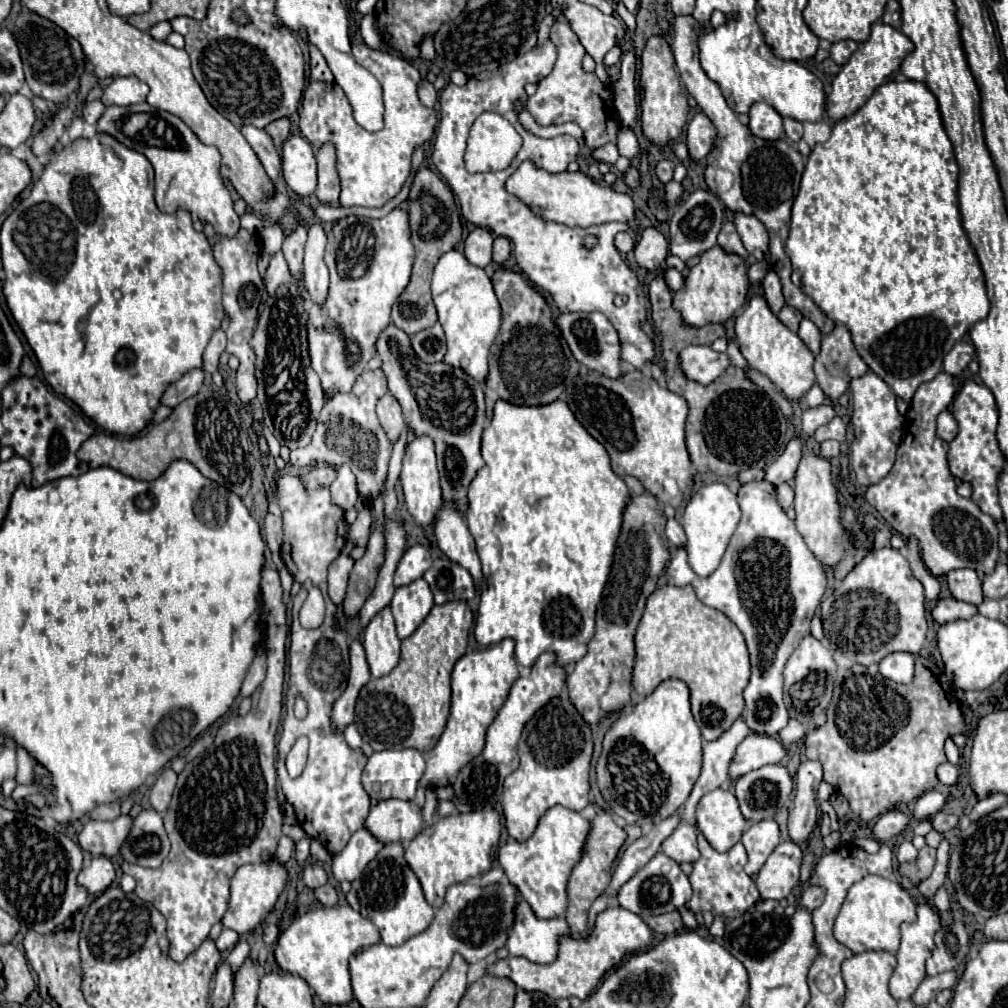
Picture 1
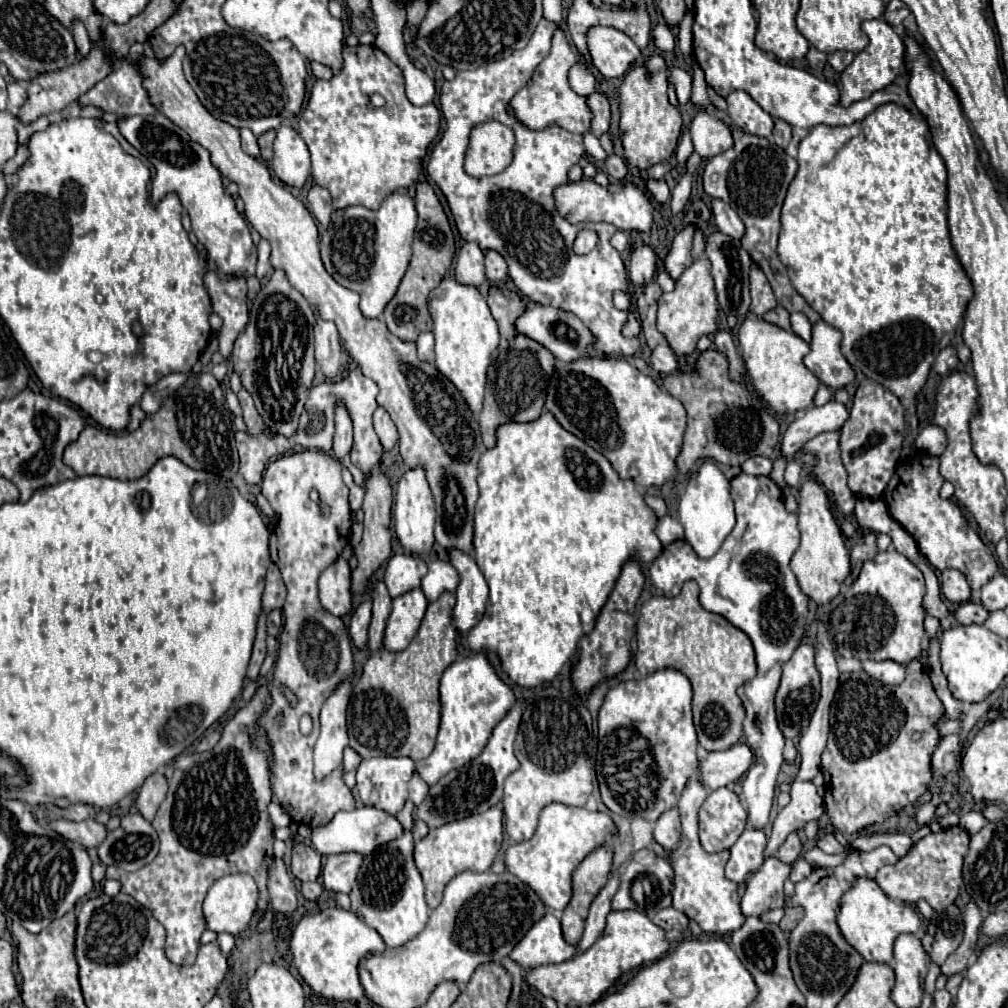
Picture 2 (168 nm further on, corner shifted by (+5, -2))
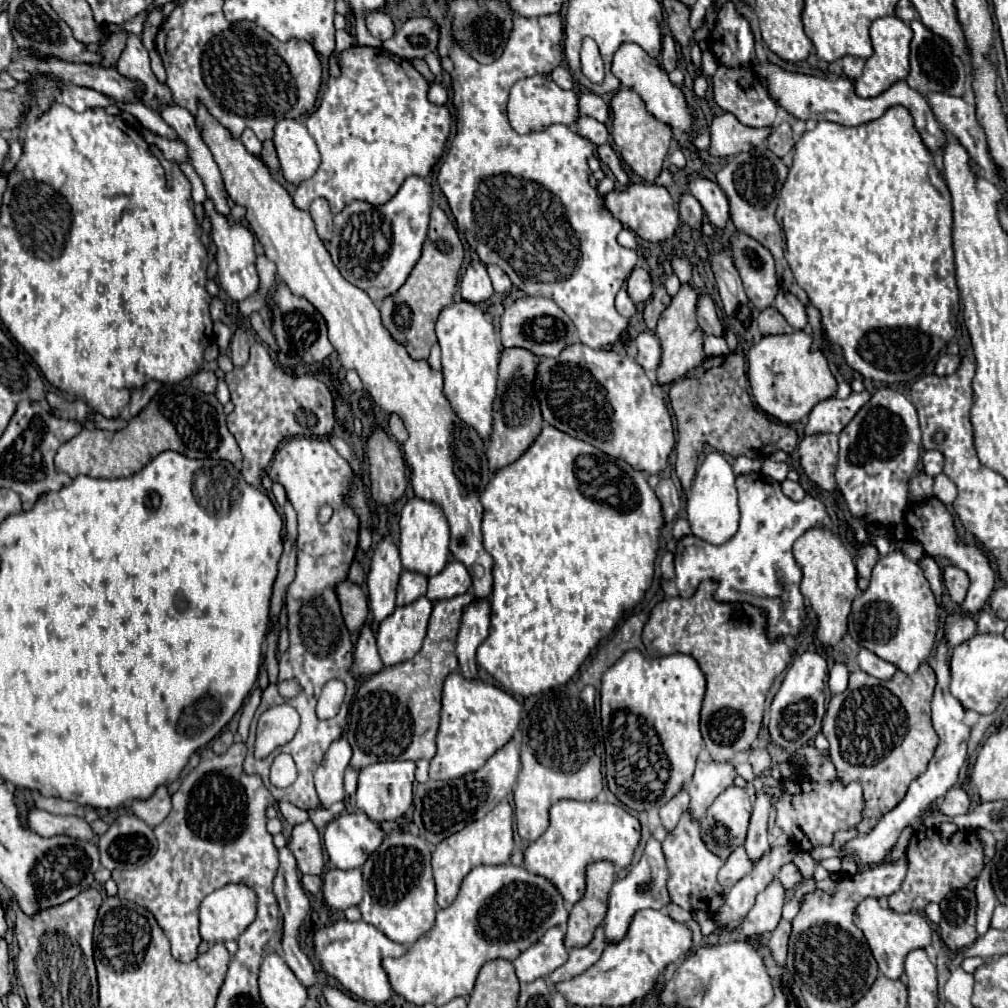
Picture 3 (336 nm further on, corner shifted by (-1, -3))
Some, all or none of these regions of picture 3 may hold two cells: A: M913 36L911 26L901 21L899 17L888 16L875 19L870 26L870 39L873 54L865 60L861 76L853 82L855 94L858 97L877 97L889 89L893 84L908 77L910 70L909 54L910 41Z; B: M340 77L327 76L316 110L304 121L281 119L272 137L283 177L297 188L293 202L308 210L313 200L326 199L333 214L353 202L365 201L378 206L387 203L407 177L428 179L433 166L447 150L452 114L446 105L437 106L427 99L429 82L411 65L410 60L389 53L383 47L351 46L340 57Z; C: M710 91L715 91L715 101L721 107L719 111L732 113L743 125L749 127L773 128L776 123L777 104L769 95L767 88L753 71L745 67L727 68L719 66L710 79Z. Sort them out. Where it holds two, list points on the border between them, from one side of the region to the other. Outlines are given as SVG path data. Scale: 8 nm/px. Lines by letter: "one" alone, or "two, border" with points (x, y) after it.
A: one
B: two, border (303, 121), (302, 123), (306, 131), (316, 144), (320, 162), (314, 173), (297, 186)
C: one

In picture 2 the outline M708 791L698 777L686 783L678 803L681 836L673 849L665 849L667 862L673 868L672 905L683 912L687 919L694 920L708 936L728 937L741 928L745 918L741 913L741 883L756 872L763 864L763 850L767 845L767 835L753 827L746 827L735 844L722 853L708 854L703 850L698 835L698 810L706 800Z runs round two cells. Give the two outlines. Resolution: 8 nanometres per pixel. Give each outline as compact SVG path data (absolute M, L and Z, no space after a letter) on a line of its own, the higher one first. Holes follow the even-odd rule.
M694 776L686 783L678 803L680 812L681 836L673 849L665 849L667 862L673 868L672 905L683 912L687 919L694 920L708 936L728 937L736 929L741 928L745 918L741 913L740 884L730 882L724 874L725 865L730 853L708 854L703 850L698 835L698 810L706 800L708 791L698 777Z
M746 827L735 844L728 849L730 856L724 870L727 880L741 885L761 867L767 837L761 830Z

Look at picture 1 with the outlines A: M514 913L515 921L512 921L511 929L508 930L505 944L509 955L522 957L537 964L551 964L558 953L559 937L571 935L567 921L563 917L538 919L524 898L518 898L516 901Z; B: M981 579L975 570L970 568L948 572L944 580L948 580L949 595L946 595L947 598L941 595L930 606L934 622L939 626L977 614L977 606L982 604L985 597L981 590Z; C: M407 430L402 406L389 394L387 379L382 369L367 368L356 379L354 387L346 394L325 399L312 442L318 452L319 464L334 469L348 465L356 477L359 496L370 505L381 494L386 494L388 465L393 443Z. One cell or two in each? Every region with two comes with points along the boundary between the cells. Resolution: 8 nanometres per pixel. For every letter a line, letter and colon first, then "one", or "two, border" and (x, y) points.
A: one
B: two, border (948, 595), (968, 603), (973, 603), (976, 606)
C: two, border (388, 393), (376, 403), (375, 412), (385, 435), (393, 442)

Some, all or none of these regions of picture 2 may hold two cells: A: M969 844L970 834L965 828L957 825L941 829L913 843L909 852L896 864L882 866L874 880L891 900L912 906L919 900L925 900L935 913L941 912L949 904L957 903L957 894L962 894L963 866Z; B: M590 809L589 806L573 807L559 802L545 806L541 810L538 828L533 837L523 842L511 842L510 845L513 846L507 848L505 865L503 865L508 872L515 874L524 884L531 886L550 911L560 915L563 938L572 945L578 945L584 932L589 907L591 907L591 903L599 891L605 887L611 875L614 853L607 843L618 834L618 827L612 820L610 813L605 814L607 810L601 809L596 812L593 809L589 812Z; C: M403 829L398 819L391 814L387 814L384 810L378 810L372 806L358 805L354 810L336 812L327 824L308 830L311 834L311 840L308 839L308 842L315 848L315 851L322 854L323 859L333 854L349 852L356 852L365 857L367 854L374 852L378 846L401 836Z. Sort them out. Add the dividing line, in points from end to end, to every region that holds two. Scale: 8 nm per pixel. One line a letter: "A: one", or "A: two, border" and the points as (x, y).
A: one
B: two, border (606, 844), (599, 845), (593, 849), (572, 871), (571, 896), (560, 914)
C: one

